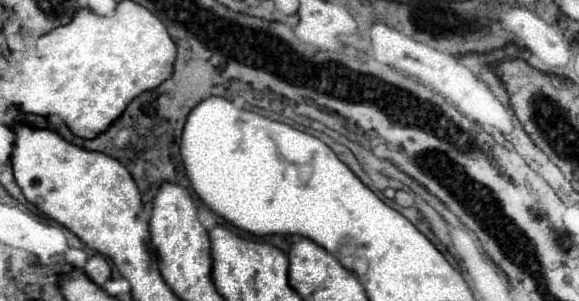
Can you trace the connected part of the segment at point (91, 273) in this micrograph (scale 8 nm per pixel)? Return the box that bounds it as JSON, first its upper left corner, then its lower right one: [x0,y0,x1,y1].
[84,255,110,285]

